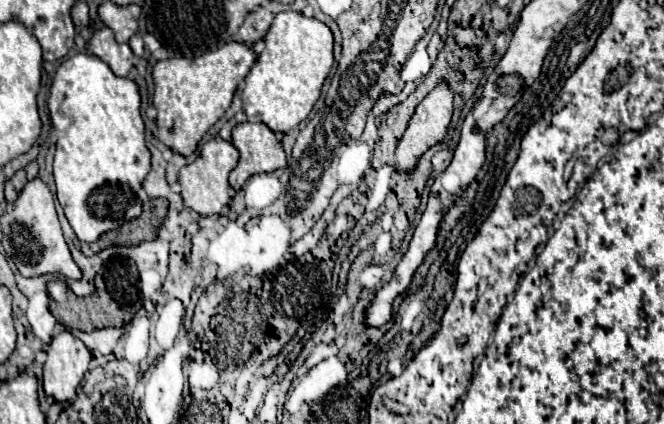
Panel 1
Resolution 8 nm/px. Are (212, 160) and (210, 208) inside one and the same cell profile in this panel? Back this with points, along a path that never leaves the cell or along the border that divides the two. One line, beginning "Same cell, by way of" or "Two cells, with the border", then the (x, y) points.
Same cell, by way of (203, 185)

